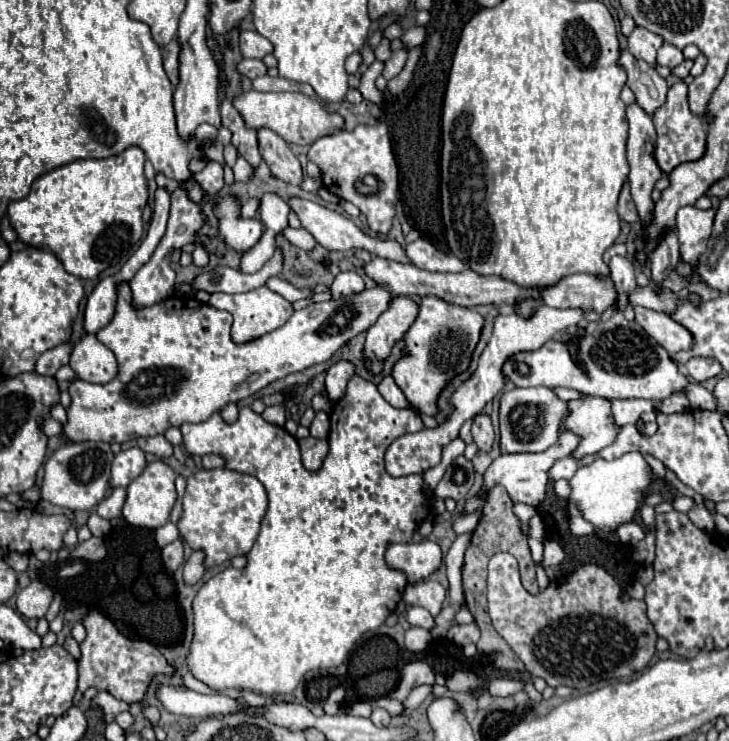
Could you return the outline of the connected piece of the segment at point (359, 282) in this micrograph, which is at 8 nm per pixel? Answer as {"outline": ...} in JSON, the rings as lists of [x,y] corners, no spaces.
{"outline":[[[345,271],[345,273],[339,273],[331,285],[331,299],[339,301],[343,297],[349,297],[349,295],[355,295],[355,293],[361,293],[365,289],[363,285],[363,279],[357,271]]]}

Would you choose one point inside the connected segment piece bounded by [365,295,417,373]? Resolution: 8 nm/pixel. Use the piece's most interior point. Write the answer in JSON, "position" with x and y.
{"position":[391,326]}

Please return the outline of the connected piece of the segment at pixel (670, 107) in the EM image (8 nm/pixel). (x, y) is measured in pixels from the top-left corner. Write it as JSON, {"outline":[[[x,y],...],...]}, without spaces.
{"outline":[[[679,81],[675,83],[669,93],[667,93],[667,103],[663,107],[659,107],[659,111],[655,111],[653,115],[653,123],[657,129],[657,143],[655,143],[655,159],[661,167],[661,171],[669,173],[673,167],[677,167],[679,163],[685,161],[695,161],[703,155],[705,151],[705,137],[707,137],[707,123],[701,115],[695,115],[689,109],[689,87]]]}

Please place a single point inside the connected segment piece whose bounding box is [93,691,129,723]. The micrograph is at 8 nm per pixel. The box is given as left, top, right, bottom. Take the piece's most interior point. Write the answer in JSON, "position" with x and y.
{"position":[111,706]}

